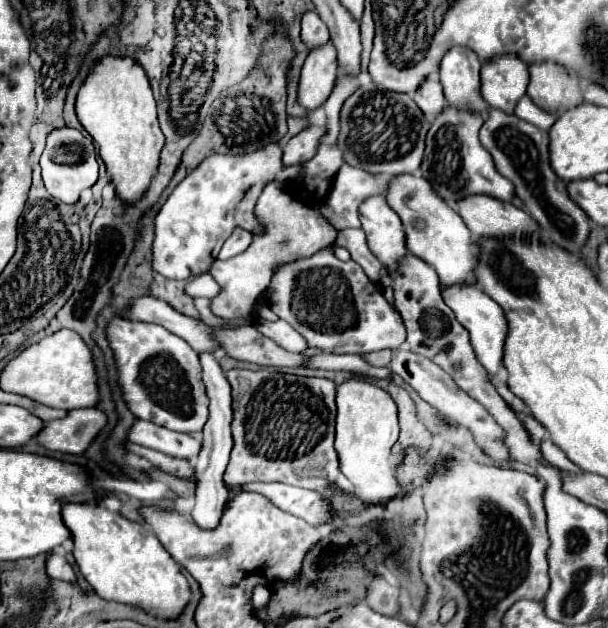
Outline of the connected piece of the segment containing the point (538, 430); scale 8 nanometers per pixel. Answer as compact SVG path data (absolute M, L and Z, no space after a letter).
M518 414L518 418L524 422L524 426L528 426L528 432L532 434L532 440L534 440L536 444L540 444L542 436L546 434L544 426L542 426L542 424L540 424L536 418L532 418L532 416L526 416L526 414Z

